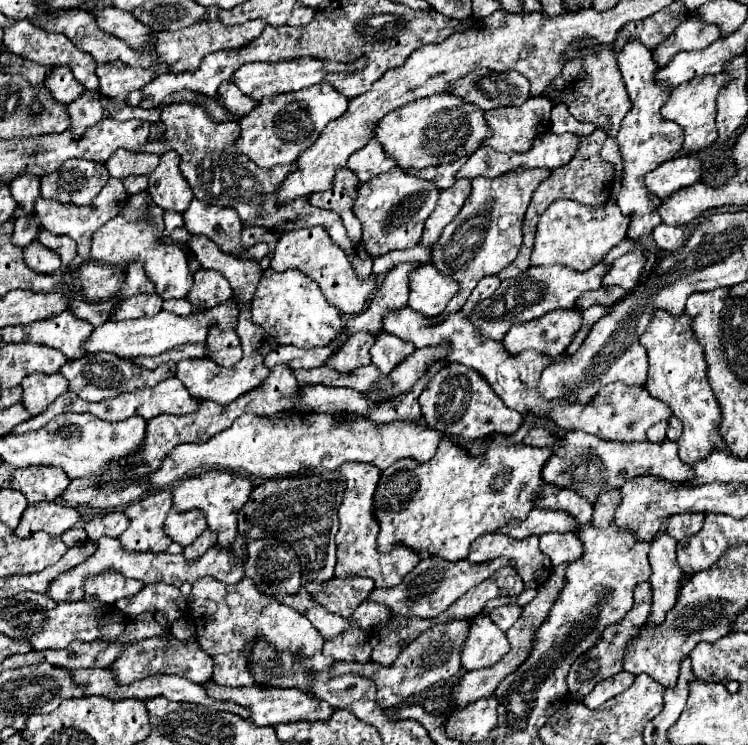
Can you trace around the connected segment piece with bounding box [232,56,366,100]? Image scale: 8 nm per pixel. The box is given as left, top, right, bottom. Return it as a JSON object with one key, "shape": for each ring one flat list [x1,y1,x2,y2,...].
{"shape":[[306,56,306,58,296,58,296,60,280,62,280,64,264,64,264,62,244,64,244,66,240,66,240,70,234,72,232,80,238,84,238,88,246,96,260,100,260,98,276,94,276,92,296,92,296,90,302,90,302,88,310,88,314,84,320,84,332,72,334,74,352,74,352,72,358,72,362,68,366,68,366,58,360,58,352,64,340,64,340,62,322,62,322,60]]}

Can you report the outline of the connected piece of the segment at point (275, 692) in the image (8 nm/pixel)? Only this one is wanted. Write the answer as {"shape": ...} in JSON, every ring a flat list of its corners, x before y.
{"shape":[[212,680,204,684,208,688,208,694,218,700,232,700,244,708,250,710,250,720,258,726,276,726,280,722,316,722,316,720,330,720,330,716,336,712,328,702,316,700,312,696,304,696,300,690,282,690,282,688,260,688,260,686,246,686,246,688,224,688,214,684]]}

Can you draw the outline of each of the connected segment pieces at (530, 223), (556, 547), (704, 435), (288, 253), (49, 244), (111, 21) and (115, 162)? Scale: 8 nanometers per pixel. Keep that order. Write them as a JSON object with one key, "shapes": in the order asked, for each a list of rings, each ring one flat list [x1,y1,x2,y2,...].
{"shapes":[[[596,128,592,134,588,136,582,136,580,138,580,144,578,144,578,150,576,150,576,156,562,168,556,168,552,172,552,176,548,180,544,180,536,190,534,190,534,196,532,196,532,202,526,210,526,218,524,218,524,224,522,224,522,232,524,232,524,242,522,242,522,248,520,248,520,254,518,258,508,266,504,268,504,272,498,274,500,280,508,280,508,278,514,278,518,276,520,272,528,270,530,268,530,254,532,254,532,244,534,244,534,232,536,232,536,222,538,218,542,216,542,212,554,202,554,200,560,200,560,198,568,198,568,200,576,200,580,204,586,204,586,206,600,206,604,204,604,200,610,198,610,190,612,190,612,184,614,184,614,164,606,162,600,158,600,150,602,150,602,144,606,140,606,134]],[[548,534,540,536,540,550,552,560,554,566,574,562,582,556,582,546,576,534]],[[666,310,652,312,652,320,646,332,640,336,640,344,646,348,650,364,646,390,650,392,652,398,668,404,674,416,684,424,684,432,678,438,680,460,686,464,694,464,720,448,732,454,718,432,720,404,708,384,706,376,708,366,704,360,704,348,700,348,698,338,692,332,692,318,686,312,680,316,672,316]],[[316,226,300,228,296,232,286,232,274,248,270,268,274,272,286,272,290,268,300,270,302,274,306,274,308,278,318,282,326,300,330,304,334,304,346,316,362,312,368,294,372,294,372,290,376,286,374,274,368,280,356,280,356,274,352,272,352,266,348,264,348,258,344,256,344,252,340,252,340,248,336,248,336,244,332,244,328,240,328,232,324,232,324,228,316,228]],[[42,230,40,236,38,236,38,240,46,248,52,248,56,254,60,254,64,266,70,266,74,262,74,258,76,258,76,242,72,238,68,238,68,236,56,236,56,234,48,232,48,230]],[[106,6,98,12,94,12,94,16,96,16,98,26,104,32,126,40,128,44,132,44,132,48,140,48,140,44,144,44,144,40,148,40,148,36,152,34,152,30,148,30,132,14,120,10,120,8,114,8,114,6]],[[118,150,110,156,110,160,106,162,106,168,110,172,112,178,128,178,128,176,148,176,156,166,158,166,160,156,148,156,148,154,132,154,132,152,124,152]]]}

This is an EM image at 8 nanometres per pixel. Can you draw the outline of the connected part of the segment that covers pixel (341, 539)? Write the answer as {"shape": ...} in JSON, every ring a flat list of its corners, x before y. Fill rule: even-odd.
{"shape":[[348,462,342,464,338,470,346,480,346,492,342,506,338,510,340,516,340,530,336,534,338,544,338,562,336,562,336,576,350,578,350,576,366,576,372,578,376,588,394,588,402,582,402,578,420,562,416,552,408,552,406,548,396,548,388,556,380,556,376,552,376,520,372,520,372,496,376,484,380,480,380,470,372,464]]}

